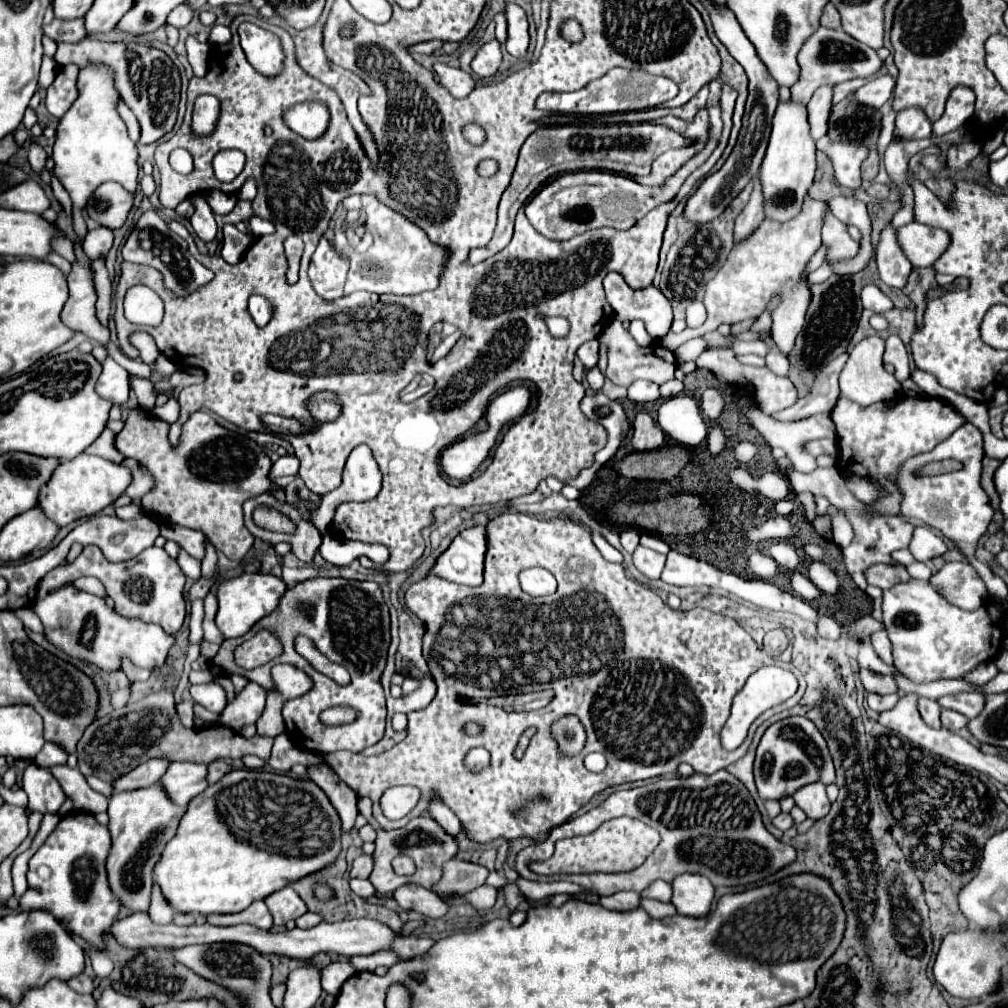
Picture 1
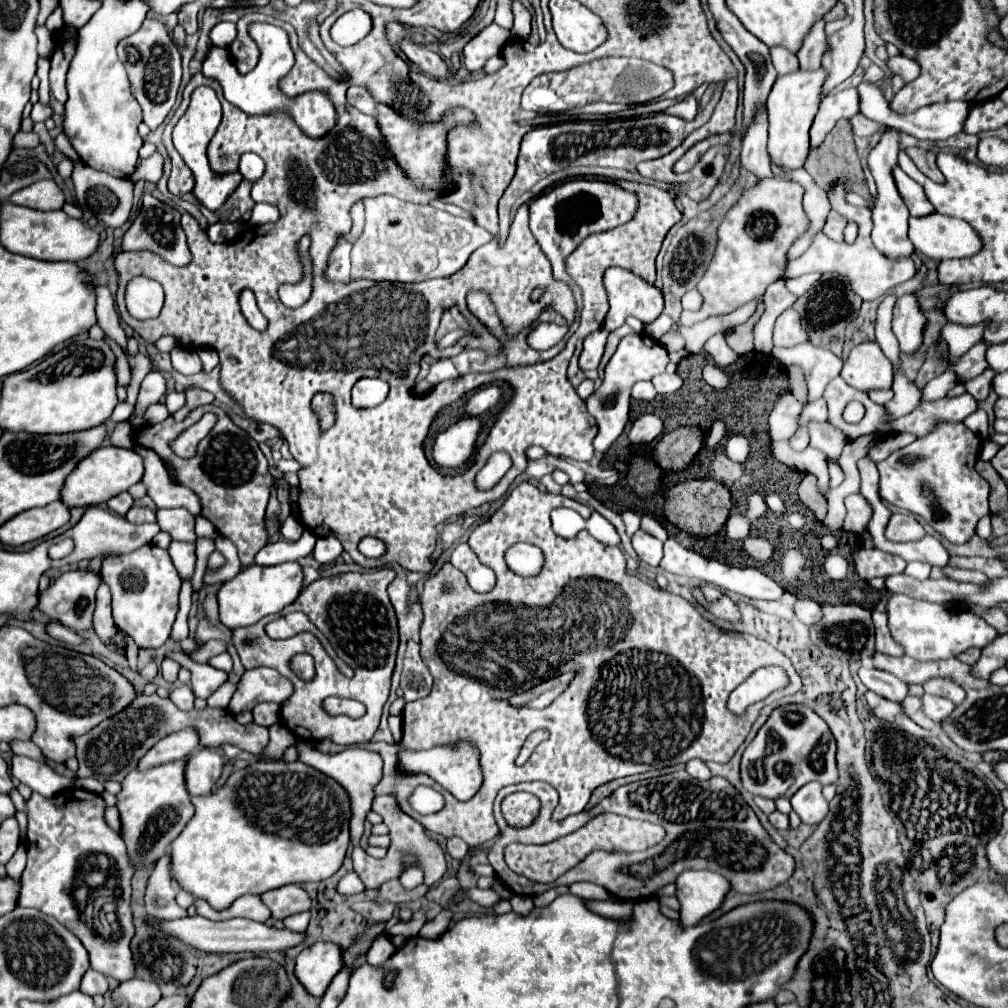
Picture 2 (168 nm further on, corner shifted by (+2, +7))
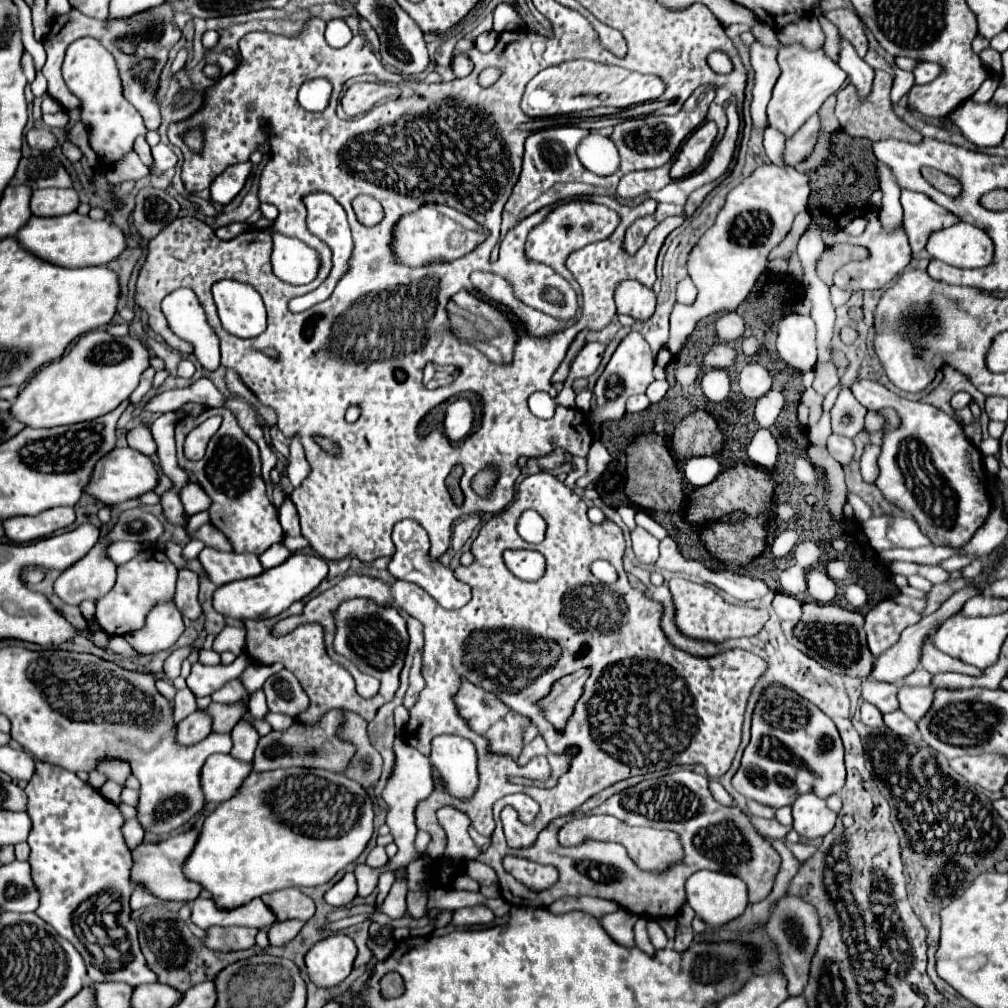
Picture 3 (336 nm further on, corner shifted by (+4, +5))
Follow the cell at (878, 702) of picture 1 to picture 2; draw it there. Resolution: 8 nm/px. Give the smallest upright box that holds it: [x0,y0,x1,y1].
[864,692,900,722]

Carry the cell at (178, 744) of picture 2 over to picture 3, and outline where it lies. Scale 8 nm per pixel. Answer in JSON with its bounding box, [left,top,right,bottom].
[176,710,210,746]

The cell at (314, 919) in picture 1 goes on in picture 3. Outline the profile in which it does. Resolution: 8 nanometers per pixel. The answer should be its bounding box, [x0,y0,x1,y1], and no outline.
[268,918,306,946]

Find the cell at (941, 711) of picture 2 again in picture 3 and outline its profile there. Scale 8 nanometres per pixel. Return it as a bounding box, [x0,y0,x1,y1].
[898,686,934,720]

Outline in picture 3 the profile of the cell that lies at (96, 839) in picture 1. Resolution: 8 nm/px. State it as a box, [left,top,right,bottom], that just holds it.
[26,762,156,988]

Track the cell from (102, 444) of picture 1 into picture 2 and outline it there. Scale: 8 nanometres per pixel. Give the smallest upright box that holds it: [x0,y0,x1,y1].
[110,422,136,448]

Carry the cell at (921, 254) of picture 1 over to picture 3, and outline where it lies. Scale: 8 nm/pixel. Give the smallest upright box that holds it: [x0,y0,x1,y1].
[926,222,992,268]

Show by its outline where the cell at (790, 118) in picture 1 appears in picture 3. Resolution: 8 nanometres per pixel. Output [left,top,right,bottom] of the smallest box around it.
[768,46,846,138]

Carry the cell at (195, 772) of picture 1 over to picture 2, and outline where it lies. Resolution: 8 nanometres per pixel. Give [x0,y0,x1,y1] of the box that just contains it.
[186,748,226,796]

